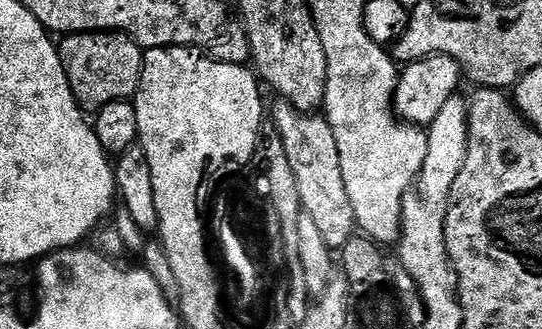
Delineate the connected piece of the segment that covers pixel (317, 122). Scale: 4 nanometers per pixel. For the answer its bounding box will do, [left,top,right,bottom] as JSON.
[273,103,357,251]

